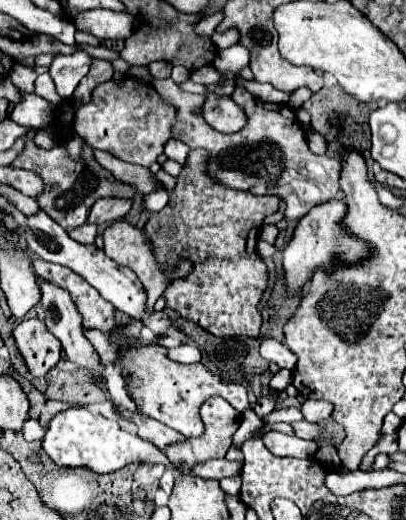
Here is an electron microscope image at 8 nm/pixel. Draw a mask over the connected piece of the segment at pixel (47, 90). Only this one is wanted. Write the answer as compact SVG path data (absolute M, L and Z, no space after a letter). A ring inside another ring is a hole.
M48 73L38 75L38 79L34 83L34 93L40 95L40 97L44 97L44 99L48 99L50 105L54 105L54 107L58 107L58 105L64 103L64 99L54 91L54 83L52 83L52 79L50 79Z

